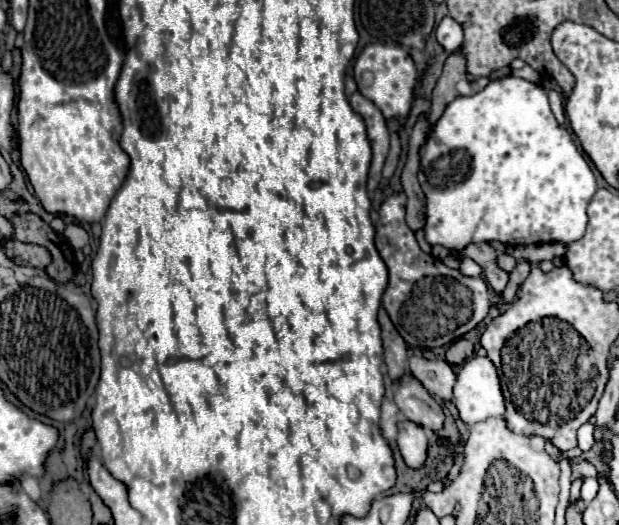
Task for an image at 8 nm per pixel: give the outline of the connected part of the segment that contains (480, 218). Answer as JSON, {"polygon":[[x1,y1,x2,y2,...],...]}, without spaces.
{"polygon":[[504,77,504,79,496,79,490,81,482,91,478,91,476,95,468,95,468,97,456,97,446,111,442,113,442,117,436,121,424,149,420,155,420,171,418,171,418,181,422,185,424,197,426,197,426,223,424,223,424,239,430,245,442,245,446,249,450,249,450,255,454,259,460,261,460,273,466,277,482,277,482,269,476,261,472,261,470,257,462,255,462,251,470,245,470,243,484,243,484,241,500,241,512,247,518,245,532,245,532,243,550,243,550,241,562,241,562,243,570,243,576,241,584,235,586,223,588,223,588,215,586,215,586,207,588,201,592,199,592,193,596,193,598,185,594,179,592,169,588,167,584,155,578,151,578,147,574,145,570,133,564,127,558,127,552,111,550,111,550,103,548,103,548,95,546,91,536,85,530,83,526,79,518,79,518,77]]}

